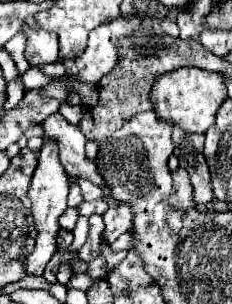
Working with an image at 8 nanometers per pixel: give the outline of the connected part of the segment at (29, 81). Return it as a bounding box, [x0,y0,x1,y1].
[22,67,54,90]

